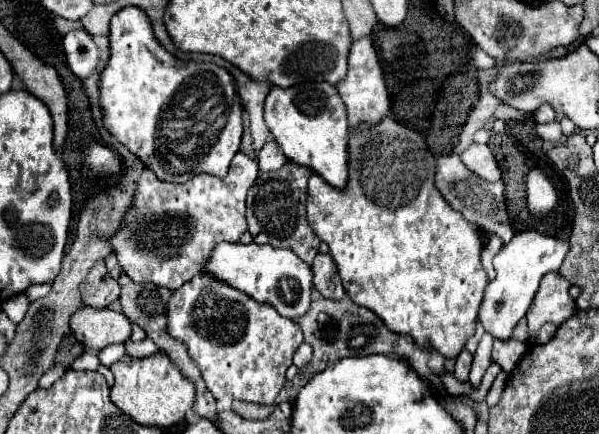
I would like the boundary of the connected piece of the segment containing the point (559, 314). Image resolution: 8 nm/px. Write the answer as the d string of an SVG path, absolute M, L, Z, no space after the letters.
M548 273L548 277L542 279L542 285L526 313L528 345L534 345L534 337L538 335L544 323L560 325L576 311L576 305L568 295L568 287L570 283L558 273Z

